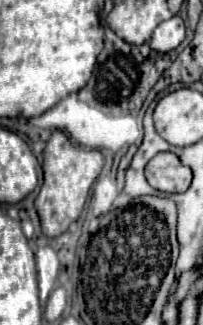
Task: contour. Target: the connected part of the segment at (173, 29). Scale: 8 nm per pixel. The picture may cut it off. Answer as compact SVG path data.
M172 16L170 20L164 20L162 24L158 24L158 28L152 34L150 46L156 52L170 52L182 44L184 36L186 36L184 20L180 16Z

